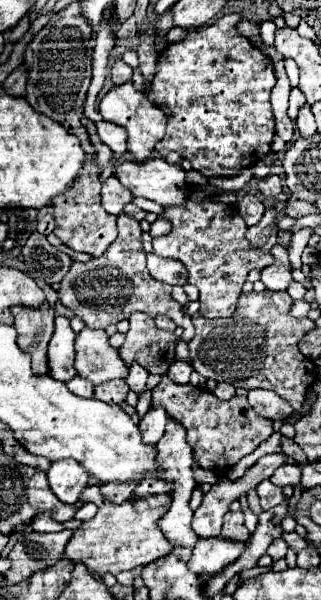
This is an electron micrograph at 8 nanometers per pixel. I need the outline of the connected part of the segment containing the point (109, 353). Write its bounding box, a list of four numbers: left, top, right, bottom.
[75,328,129,386]

